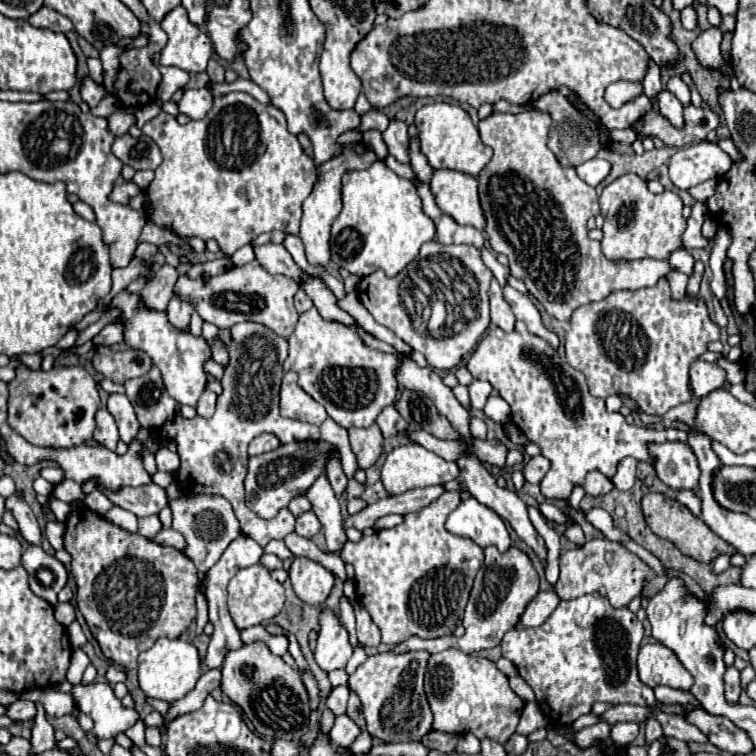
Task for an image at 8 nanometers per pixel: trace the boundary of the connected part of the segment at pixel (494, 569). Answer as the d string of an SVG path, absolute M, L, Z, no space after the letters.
M486 547L484 553L486 553L486 561L474 579L474 587L470 591L468 607L464 613L466 633L462 637L438 637L438 639L410 637L402 641L400 645L396 645L392 653L404 653L404 651L440 653L452 647L464 653L478 653L482 649L494 649L500 645L504 633L516 627L516 623L520 621L520 615L524 613L524 607L528 607L528 603L538 595L540 579L530 557L516 547L510 547L506 553L500 553L496 547Z

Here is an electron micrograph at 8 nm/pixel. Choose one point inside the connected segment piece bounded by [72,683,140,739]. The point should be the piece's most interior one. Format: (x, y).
(98, 701)

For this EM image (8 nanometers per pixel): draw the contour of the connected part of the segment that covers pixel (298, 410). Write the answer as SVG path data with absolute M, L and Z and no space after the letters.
M294 371L284 373L282 389L280 389L280 413L290 419L308 421L312 425L322 425L328 413L304 389L300 389L296 381L298 379Z

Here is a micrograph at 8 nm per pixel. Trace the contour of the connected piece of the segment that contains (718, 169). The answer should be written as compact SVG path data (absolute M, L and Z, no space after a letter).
M702 141L690 147L680 149L670 159L670 179L672 183L688 191L690 187L696 187L702 181L722 177L732 167L730 155L726 155L716 143Z

